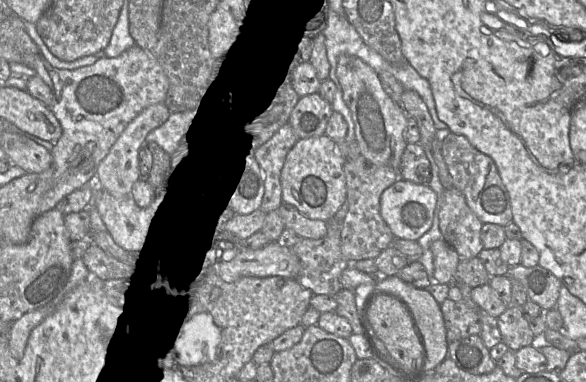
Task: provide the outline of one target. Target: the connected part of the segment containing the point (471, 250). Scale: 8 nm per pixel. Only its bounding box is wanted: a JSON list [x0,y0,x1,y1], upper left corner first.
[439,188,483,260]

